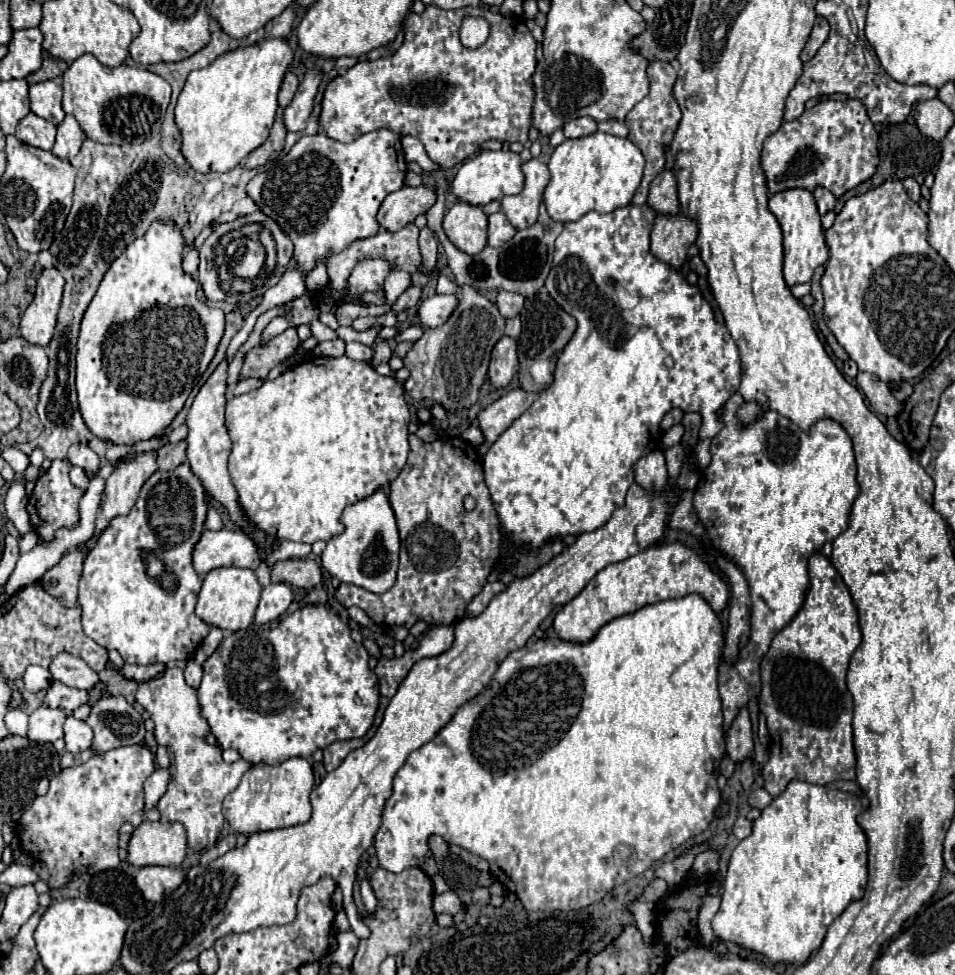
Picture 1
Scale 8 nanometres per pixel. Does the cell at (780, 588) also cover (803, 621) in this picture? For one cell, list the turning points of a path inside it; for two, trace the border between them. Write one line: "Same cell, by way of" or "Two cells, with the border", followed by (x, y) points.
Two cells, with the border (771, 644), (774, 636), (792, 621), (792, 618), (796, 616), (798, 610), (803, 606), (806, 592), (810, 585), (808, 560)

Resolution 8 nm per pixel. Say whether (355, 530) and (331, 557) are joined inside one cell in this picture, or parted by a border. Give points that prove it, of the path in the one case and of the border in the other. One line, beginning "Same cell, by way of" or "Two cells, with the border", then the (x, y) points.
Same cell, by way of (335, 557)

